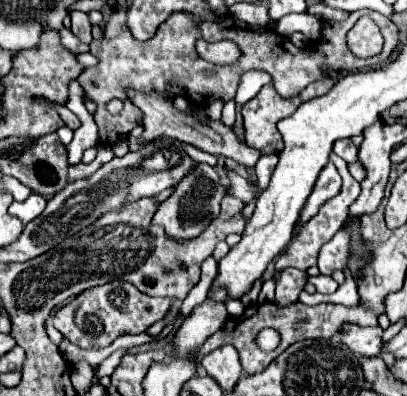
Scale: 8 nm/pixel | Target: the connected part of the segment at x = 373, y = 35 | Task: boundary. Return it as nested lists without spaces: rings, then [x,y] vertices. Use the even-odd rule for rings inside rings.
[[[361,16],[357,24],[349,30],[349,44],[351,52],[359,58],[371,58],[381,52],[383,36],[371,16]]]

